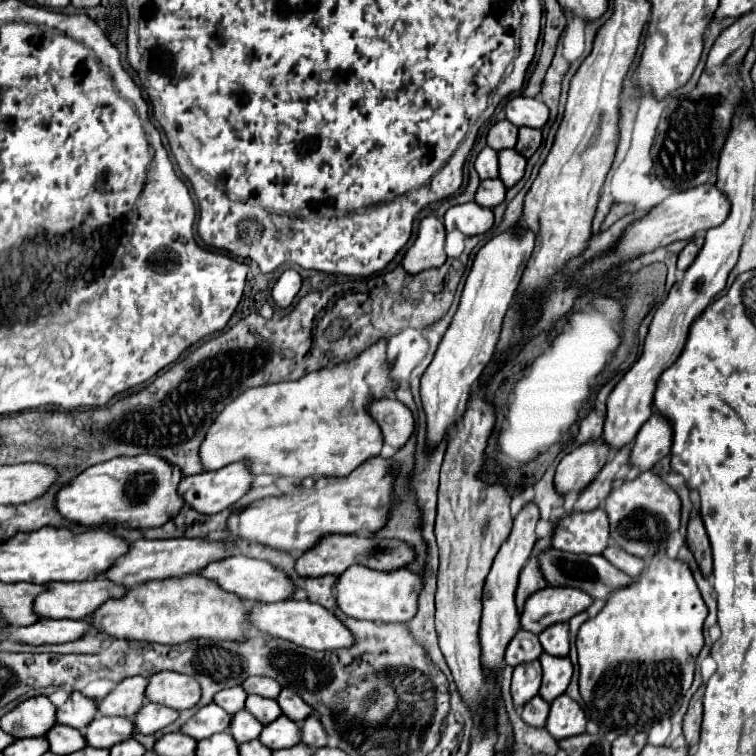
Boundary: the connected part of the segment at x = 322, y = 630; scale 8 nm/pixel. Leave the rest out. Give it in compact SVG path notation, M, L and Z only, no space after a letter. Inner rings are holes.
M283 600L273 604L261 604L257 602L251 608L251 624L259 628L261 632L267 632L271 636L295 642L297 646L309 648L309 650L335 650L335 648L349 648L353 646L355 638L353 632L327 608L321 604L309 602L309 600Z

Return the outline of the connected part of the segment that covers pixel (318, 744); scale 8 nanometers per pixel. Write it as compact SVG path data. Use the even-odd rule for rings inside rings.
M309 716L301 726L301 740L309 744L311 748L323 748L327 746L327 732L319 720L319 716Z

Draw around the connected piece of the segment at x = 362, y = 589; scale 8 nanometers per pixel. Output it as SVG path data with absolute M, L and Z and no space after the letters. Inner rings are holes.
M351 566L339 576L335 596L341 610L351 618L371 622L409 622L417 614L417 600L421 590L421 576L407 568L401 568L397 572L377 572L367 566Z

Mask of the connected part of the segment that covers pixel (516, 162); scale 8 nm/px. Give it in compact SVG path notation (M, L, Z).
M501 150L499 152L499 178L507 188L515 186L525 174L525 158L515 150Z

